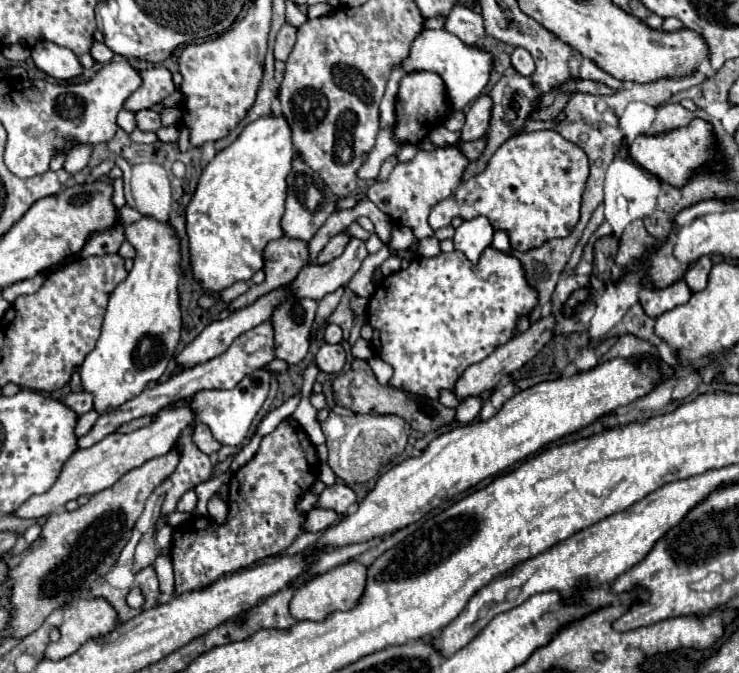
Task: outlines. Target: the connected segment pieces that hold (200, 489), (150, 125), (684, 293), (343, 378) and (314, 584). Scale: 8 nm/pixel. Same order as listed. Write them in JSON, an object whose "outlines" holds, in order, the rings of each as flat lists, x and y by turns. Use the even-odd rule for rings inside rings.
{"outlines":[[[227,470,219,477,215,479,210,479,207,482,201,483,194,488,197,495,198,502,193,515,202,515,202,517,208,517,207,504,212,495,220,490,220,487,228,480,230,477,230,471]],[[154,109,138,111,136,113,136,121,138,121,138,129,142,129,142,131,158,131,162,127,160,113,156,113]],[[678,279,676,283,664,287,664,289,656,289,650,281,646,281,640,289,640,303,650,317,660,317,662,313,674,309,676,305,686,303,690,299,690,295,692,295,692,291,684,279]],[[354,359,352,367,340,375,334,381,334,391,336,391,336,403,342,407,352,409,354,413,370,413,370,415,398,415,402,417,414,431,420,433,430,433,430,429,438,429,442,425,450,425,456,421,456,409,444,407,440,401,432,399,420,399,416,395,408,395,406,391,394,389,390,385,380,385,376,375,372,373,370,365,366,361]],[[358,561,342,563,326,571,324,575,314,577,292,597,292,607,290,607,292,617,298,621,324,621,336,611,350,611,352,607,356,607,356,603,360,603,360,595,364,595,366,577,368,577,368,567]]]}

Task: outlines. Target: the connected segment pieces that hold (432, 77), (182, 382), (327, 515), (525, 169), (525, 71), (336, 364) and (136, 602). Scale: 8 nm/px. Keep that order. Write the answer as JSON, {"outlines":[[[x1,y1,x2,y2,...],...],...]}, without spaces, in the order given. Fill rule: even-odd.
{"outlines":[[[412,71,400,79,398,95,396,95,396,123,394,123,394,139,402,145,412,143,418,145,424,137,428,137,436,127,444,125,450,113,450,101,446,95,444,81,434,71]],[[264,321,262,325,242,333,240,337,236,337,234,343,222,355,218,355,218,357,214,357,214,359,210,359,206,363,194,365,188,371,182,371,180,375,174,375,172,379,168,379,164,383,158,383,154,389,146,387,140,395,136,395,128,403,122,403,120,407,116,407,110,413,102,413,98,417,96,425,92,427,92,431,86,437,78,439,78,447,92,447,94,443,102,441,106,435,114,433,116,427,120,427,122,423,138,419,138,417,144,417,144,415,154,415,156,411,160,411,160,407,166,407,166,405,170,405,176,399,192,397,194,393,204,391,204,389,232,389,232,387,236,387,236,383,240,383,240,379,244,375,250,375,252,371,266,367,274,359,276,359,276,355,274,355,274,327,272,327,270,321]],[[316,507,316,509,308,511,308,531,320,531,320,529,326,529,326,527,332,525,336,519,338,519,338,513,336,513,336,511]],[[550,129,524,133,506,141,494,153,488,167,464,181,452,199,438,203,430,215,430,227,446,227,456,215,462,219,484,215,494,229,508,231,514,249,528,251,548,239,566,237,574,229,580,219,580,197,586,177,588,157,578,145]],[[516,47,510,57,512,57,514,69,516,69,520,75,526,75,526,77,528,77,528,75,534,73,534,59,532,59,532,55,530,55,526,49]],[[324,343,316,355,316,365,324,373,340,373,346,363,346,351,342,345]],[[132,587,132,589,128,591,128,595,126,595,126,601,128,601,130,607,140,609,140,607,144,605,144,593,142,593,142,589,140,589,140,587]]]}

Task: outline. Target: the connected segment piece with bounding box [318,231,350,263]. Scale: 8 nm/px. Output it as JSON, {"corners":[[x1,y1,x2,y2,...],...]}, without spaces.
{"corners":[[340,231,338,235,334,235,328,241,328,245,322,249,322,253,318,255,318,263,328,263,334,257,340,257,344,253,344,247,348,245,348,241,350,241,350,235,346,231]]}

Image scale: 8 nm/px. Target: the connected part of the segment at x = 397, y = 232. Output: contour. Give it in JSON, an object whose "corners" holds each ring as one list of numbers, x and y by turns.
{"corners":[[394,227,394,233,392,233,392,243,388,243,390,247,394,249,410,249,414,245,414,235,408,227]]}

